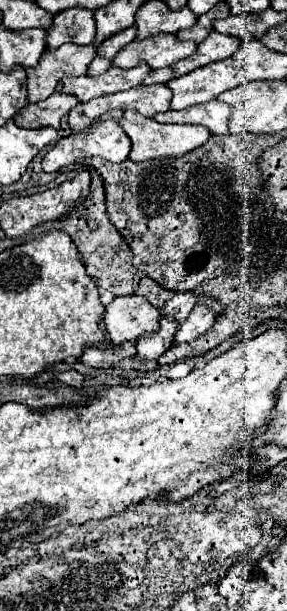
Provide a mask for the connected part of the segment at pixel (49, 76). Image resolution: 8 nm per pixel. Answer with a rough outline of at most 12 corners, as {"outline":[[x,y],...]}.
{"outline":[[92,44],[46,50],[28,68],[28,102],[48,98],[66,76],[84,76]]}

